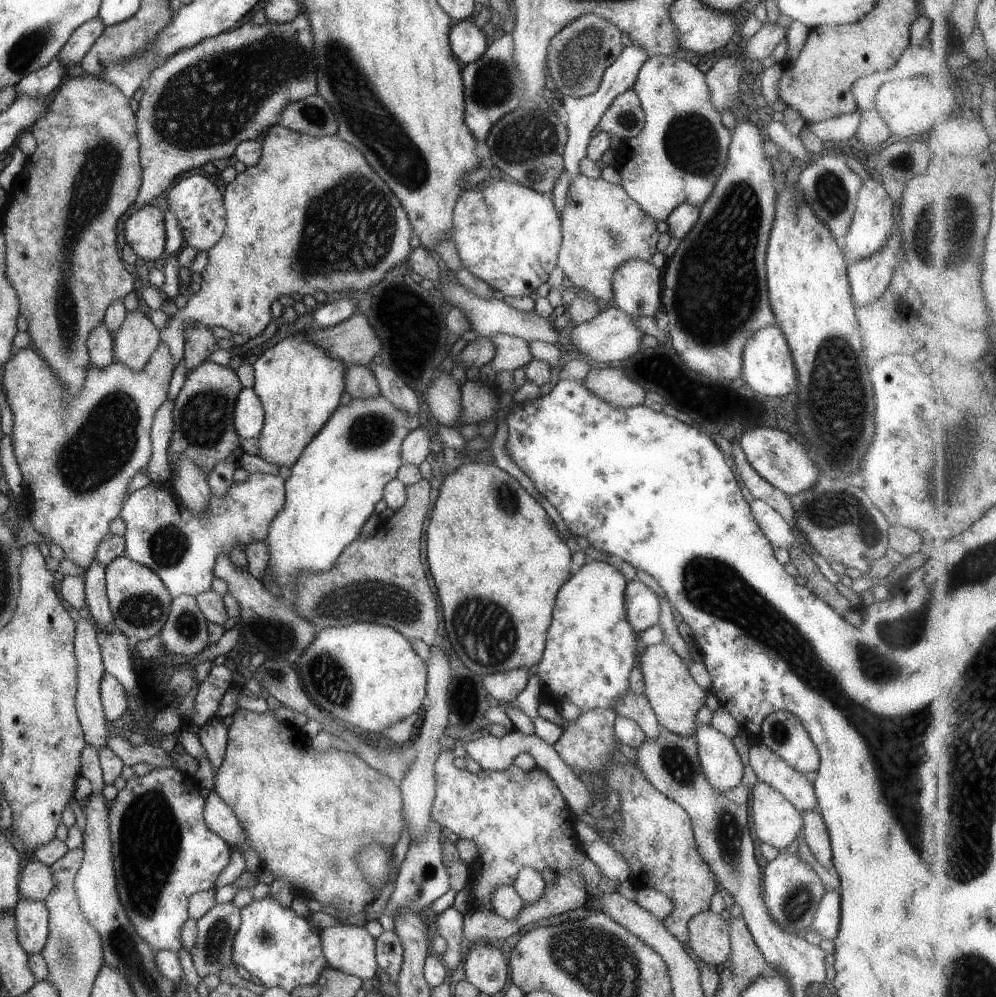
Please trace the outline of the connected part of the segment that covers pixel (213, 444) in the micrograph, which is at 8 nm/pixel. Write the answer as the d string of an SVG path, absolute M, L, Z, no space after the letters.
M206 360L193 368L185 377L185 383L175 399L174 426L168 447L169 463L173 470L173 462L178 455L189 456L208 475L215 464L225 460L240 445L240 438L235 429L233 419L235 404L239 392L243 389L236 371L211 360Z

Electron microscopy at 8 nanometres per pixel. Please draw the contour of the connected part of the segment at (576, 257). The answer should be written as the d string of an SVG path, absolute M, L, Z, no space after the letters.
M578 173L569 184L561 214L563 237L557 265L576 288L593 294L605 307L613 305L614 271L627 260L649 261L652 258L660 236L656 223L657 220L647 215L622 185Z

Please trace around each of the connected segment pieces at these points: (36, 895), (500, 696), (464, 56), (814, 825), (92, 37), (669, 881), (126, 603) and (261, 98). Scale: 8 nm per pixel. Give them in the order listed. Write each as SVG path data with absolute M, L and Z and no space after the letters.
M36 858L22 868L21 895L22 898L45 899L53 887L51 867L47 867Z
M520 667L486 676L484 686L490 701L495 704L510 704L526 688L530 677L528 669Z
M468 19L458 22L449 32L450 48L463 66L478 60L487 49L487 39Z
M819 810L802 811L803 834L814 858L824 867L824 871L830 871L835 875L832 862L832 847L826 823Z
M98 16L76 28L66 44L59 50L59 56L66 61L65 66L80 64L88 49L98 40L105 28Z
M614 760L608 762L603 769L605 783L610 791L616 790L620 794L620 812L623 818L621 827L616 827L614 831L602 831L604 840L608 842L609 848L615 848L625 859L630 867L628 880L640 888L643 885L665 894L674 905L674 910L662 922L666 928L683 944L689 944L688 921L702 911L708 911L712 895L717 892L718 882L715 874L710 870L708 863L700 854L695 834L691 825L690 815L674 802L670 797L662 794L634 765L624 765L616 763Z
M120 555L105 568L106 594L113 612L113 626L129 638L131 646L158 635L166 624L173 596L163 580L147 566Z
M305 12L298 13L290 22L285 23L265 23L257 25L248 21L237 29L227 30L213 37L206 37L199 40L192 46L181 48L173 55L170 55L159 67L156 67L146 80L144 95L139 103L139 110L135 113L137 120L137 137L139 140L139 159L142 165L142 186L132 208L134 211L142 208L150 200L158 196L174 178L194 170L194 168L203 167L208 161L212 162L216 158L228 158L235 154L236 147L244 141L261 139L267 133L268 128L276 125L282 112L291 102L299 101L304 97L318 93L317 76L318 62L316 62L316 52L314 52L314 37L311 29L310 19Z

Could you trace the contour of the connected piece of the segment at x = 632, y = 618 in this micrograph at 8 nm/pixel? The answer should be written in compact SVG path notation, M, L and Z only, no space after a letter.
M639 580L627 584L625 607L628 622L636 633L641 633L659 622L661 604L658 594Z

